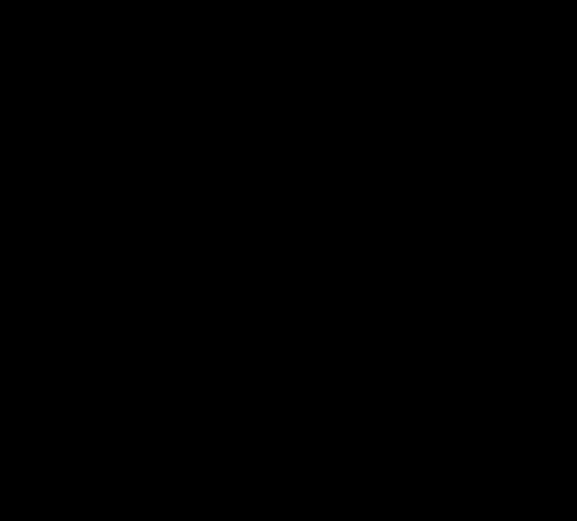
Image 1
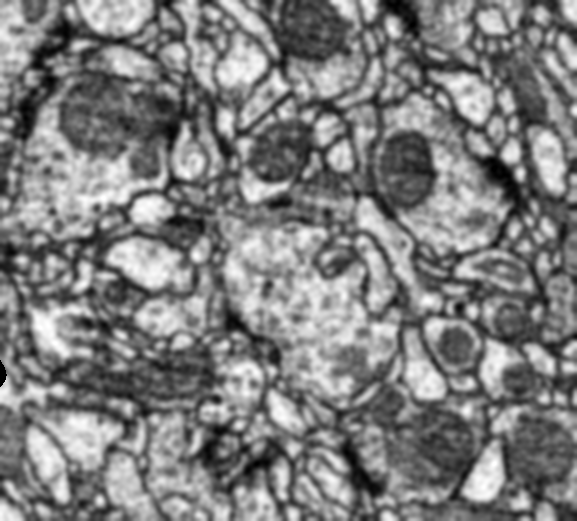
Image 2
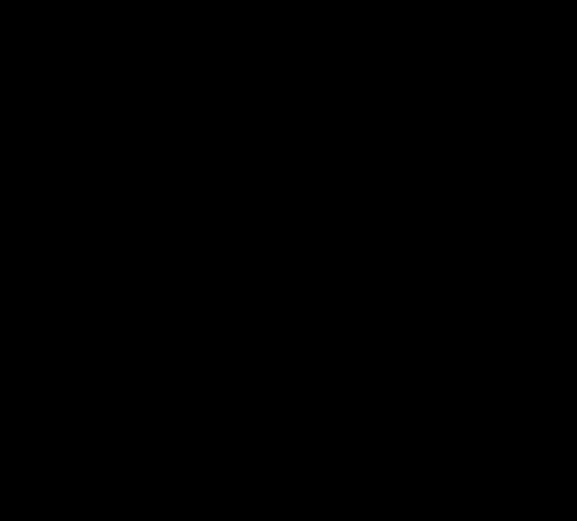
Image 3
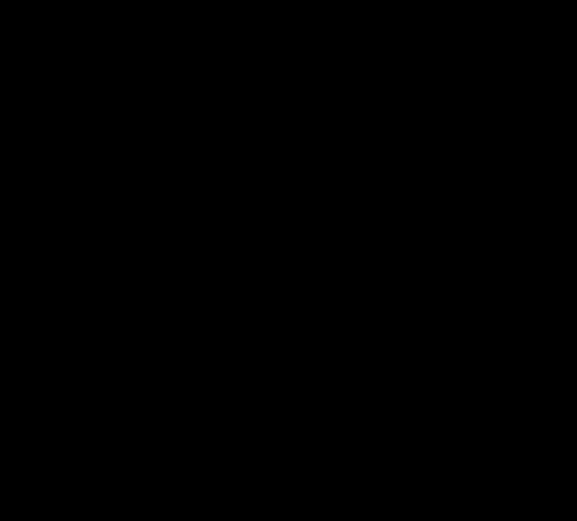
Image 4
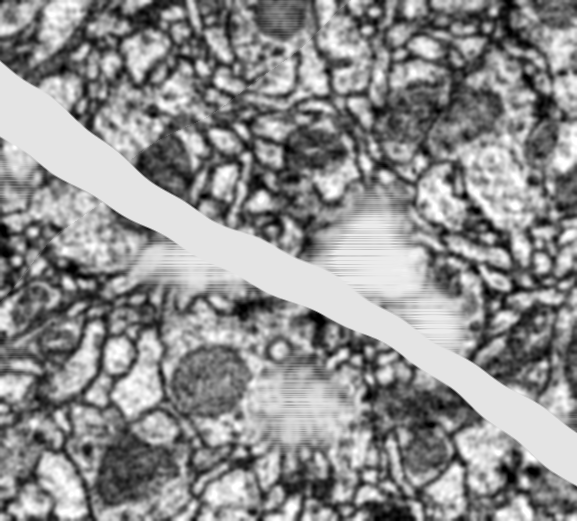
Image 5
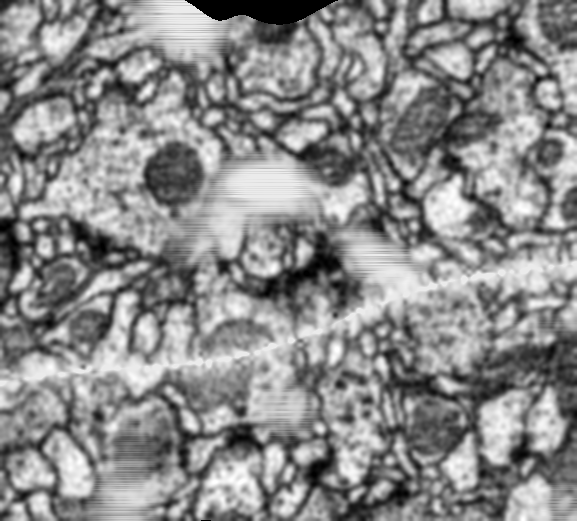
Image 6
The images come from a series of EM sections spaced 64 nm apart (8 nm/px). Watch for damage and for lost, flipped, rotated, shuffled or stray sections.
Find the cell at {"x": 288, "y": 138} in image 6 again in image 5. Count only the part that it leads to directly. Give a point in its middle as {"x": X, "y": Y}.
{"x": 275, "y": 127}

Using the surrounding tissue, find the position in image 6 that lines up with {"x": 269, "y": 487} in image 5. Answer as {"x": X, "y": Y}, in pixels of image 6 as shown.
{"x": 274, "y": 471}

